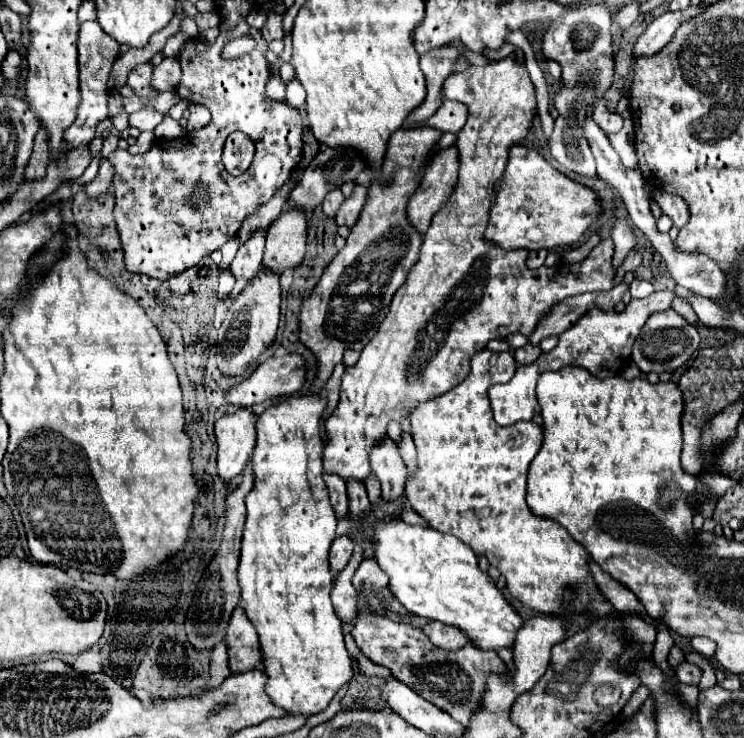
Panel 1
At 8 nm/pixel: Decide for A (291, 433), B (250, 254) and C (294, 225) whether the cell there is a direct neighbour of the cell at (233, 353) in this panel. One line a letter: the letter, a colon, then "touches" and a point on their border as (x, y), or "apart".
A: apart
B: touches (256, 274)
C: touches (270, 269)

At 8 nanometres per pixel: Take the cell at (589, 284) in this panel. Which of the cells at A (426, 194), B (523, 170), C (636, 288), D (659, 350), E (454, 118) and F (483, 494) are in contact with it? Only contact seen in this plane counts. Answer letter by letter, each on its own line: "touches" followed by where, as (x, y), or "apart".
A: touches (451, 193)
B: touches (490, 207)
C: apart
D: apart
E: touches (464, 105)
F: touches (451, 387)

